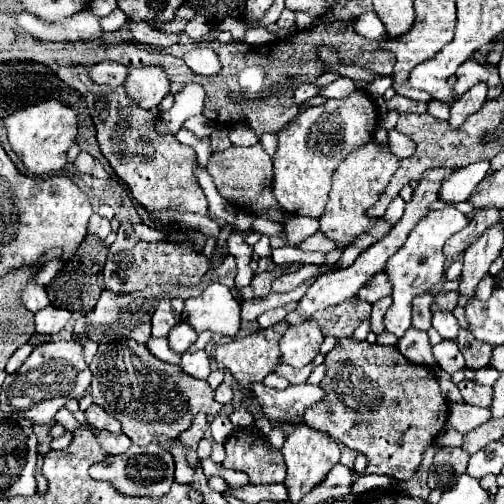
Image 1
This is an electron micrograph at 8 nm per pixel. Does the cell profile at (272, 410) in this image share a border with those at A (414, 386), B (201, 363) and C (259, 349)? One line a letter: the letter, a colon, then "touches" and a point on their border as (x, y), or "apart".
A: touches (317, 401)
B: apart
C: touches (253, 383)

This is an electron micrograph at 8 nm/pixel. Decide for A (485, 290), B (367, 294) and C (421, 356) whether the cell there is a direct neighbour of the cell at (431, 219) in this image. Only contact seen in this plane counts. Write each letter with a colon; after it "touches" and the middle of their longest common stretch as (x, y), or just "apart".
A: apart
B: touches (390, 282)
C: touches (405, 331)

